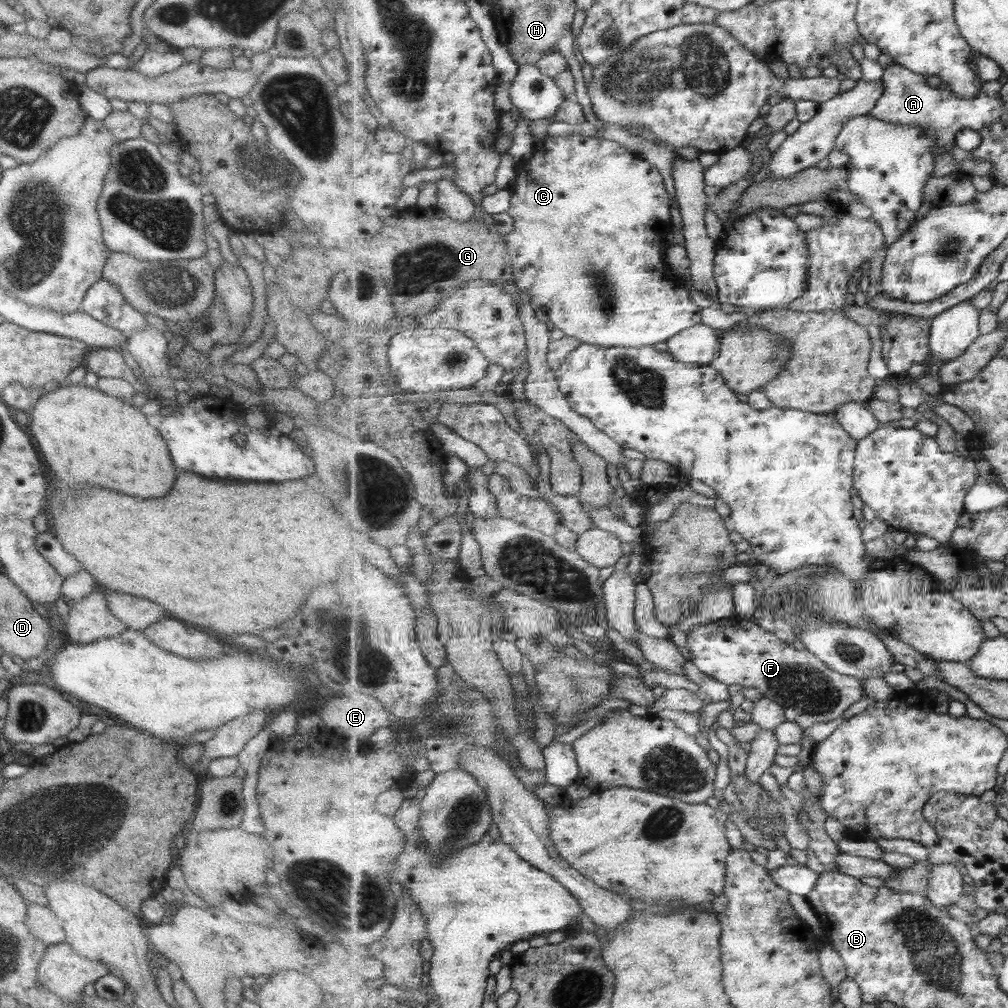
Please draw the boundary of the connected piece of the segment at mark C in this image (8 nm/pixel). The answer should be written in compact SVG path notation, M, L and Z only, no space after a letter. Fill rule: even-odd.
M572 135L569 137L548 137L540 143L536 154L528 162L521 162L520 178L513 192L513 204L509 214L517 223L517 228L507 236L507 245L513 257L515 282L519 289L530 293L537 305L546 306L553 320L552 325L567 336L578 338L583 343L606 348L644 348L654 347L660 342L668 343L678 334L694 329L694 326L705 322L704 309L694 303L690 288L680 283L678 286L660 284L668 278L670 264L664 262L664 248L668 248L666 238L675 231L677 217L672 212L672 198L666 190L662 172L639 153L634 153L623 144L603 137Z

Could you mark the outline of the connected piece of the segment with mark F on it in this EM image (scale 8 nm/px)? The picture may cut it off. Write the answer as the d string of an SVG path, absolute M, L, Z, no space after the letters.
M736 614L727 620L696 625L690 631L688 639L691 660L705 674L729 686L740 684L745 688L758 688L767 698L777 701L786 710L789 721L798 723L803 730L810 730L816 724L841 722L846 710L850 710L856 702L867 696L864 681L833 670L833 667L828 666L808 648L799 651L794 645L778 638L775 633L764 630L754 619L744 619Z

